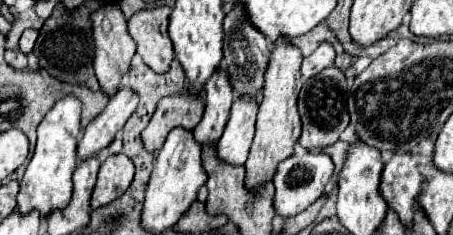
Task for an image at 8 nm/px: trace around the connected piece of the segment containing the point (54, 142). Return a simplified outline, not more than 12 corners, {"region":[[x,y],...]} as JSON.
{"region":[[67,95],[37,127],[17,211],[65,209],[81,103]]}

